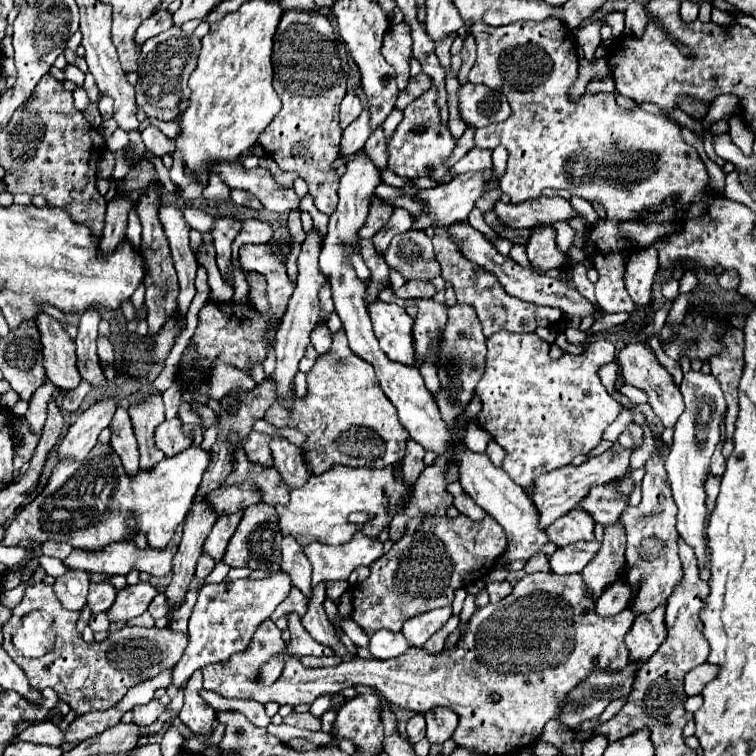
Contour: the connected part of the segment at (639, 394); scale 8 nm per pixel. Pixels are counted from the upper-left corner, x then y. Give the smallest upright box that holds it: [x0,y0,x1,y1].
[622,384,648,405]

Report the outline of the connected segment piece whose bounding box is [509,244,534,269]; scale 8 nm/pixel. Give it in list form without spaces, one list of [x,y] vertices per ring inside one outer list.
[[[514,244],[509,256],[521,266],[534,269],[527,259],[526,248],[524,245]]]

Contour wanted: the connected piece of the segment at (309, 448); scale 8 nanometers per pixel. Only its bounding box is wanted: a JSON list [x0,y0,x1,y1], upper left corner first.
[263,329,409,473]

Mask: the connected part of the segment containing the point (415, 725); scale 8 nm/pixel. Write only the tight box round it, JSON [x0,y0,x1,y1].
[407,713,425,743]

